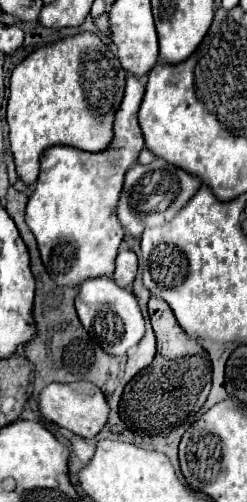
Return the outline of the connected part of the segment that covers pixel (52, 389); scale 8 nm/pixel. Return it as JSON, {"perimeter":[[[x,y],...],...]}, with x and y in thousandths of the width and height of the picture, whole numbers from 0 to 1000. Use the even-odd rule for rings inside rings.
{"perimeter":[[[340,757],[291,761],[291,765],[243,765],[243,761],[194,765],[162,781],[154,817],[186,837],[227,841],[235,849],[275,853],[332,873],[381,873],[437,837],[437,801],[429,801],[421,785],[405,781],[405,773],[389,773],[389,765],[340,761]]]}

